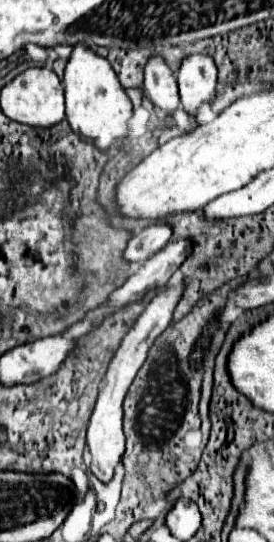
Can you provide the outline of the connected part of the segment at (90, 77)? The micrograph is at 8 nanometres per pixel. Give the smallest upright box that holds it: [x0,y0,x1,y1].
[64,45,132,151]

